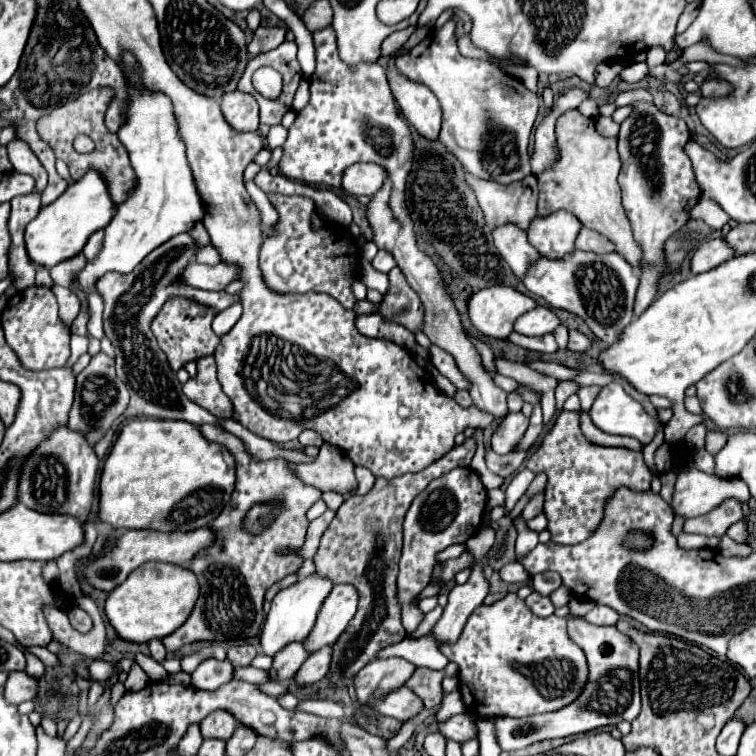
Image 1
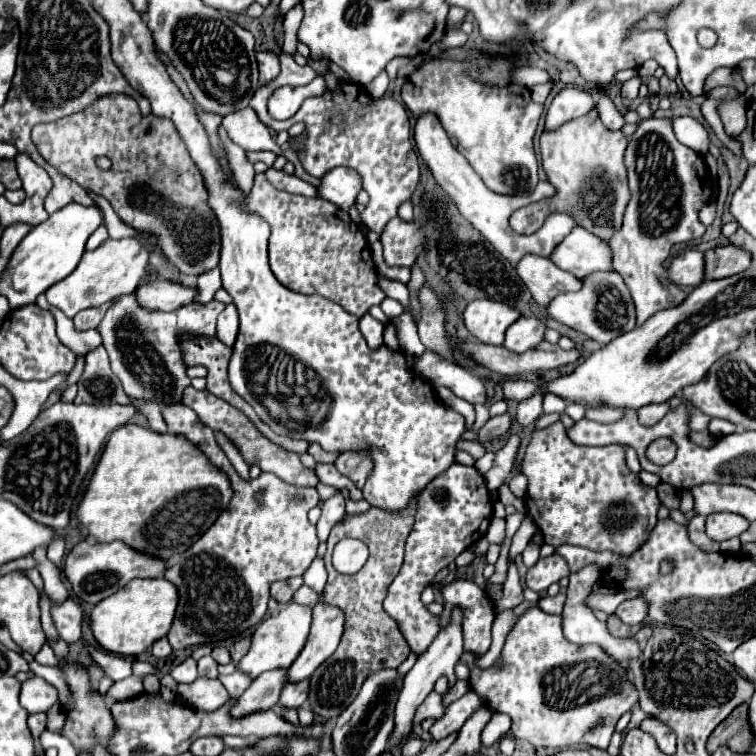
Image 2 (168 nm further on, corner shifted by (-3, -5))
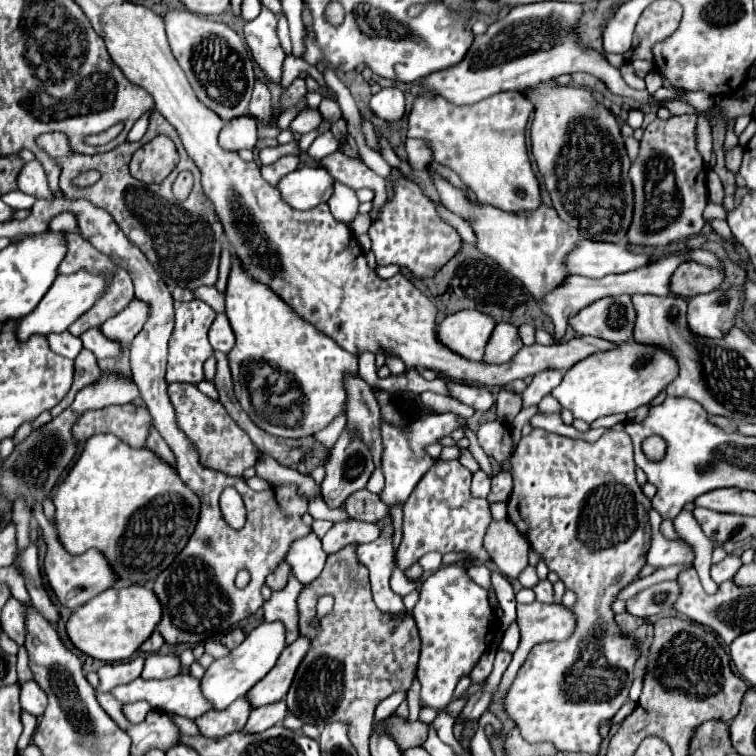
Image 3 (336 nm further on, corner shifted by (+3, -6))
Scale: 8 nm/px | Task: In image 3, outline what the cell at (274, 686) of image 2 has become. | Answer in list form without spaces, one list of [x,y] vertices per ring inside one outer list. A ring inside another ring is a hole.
[[[246,698],[242,700],[234,700],[234,704],[230,704],[230,708],[224,708],[222,712],[206,712],[204,716],[200,716],[196,722],[200,734],[204,738],[224,738],[236,730],[242,728],[242,724],[246,724],[248,716],[250,716],[250,704]]]

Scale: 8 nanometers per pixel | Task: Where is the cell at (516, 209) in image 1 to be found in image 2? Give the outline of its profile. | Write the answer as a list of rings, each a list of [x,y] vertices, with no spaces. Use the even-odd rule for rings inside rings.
[[[422,113],[416,121],[414,127],[414,141],[418,147],[420,157],[426,161],[426,165],[430,167],[436,183],[456,201],[460,213],[492,243],[492,247],[496,247],[496,251],[500,251],[512,265],[516,265],[516,261],[520,261],[522,255],[526,253],[536,253],[542,257],[548,257],[552,253],[552,249],[556,247],[556,243],[560,243],[560,239],[564,239],[564,235],[568,235],[568,231],[576,225],[572,223],[570,215],[564,213],[554,213],[546,219],[544,229],[538,229],[534,235],[518,235],[516,231],[512,231],[508,219],[510,215],[524,207],[530,205],[534,201],[540,201],[544,197],[552,197],[554,195],[554,187],[548,181],[540,181],[536,185],[536,189],[530,195],[500,195],[490,191],[482,179],[476,175],[476,171],[470,167],[470,163],[464,159],[464,155],[460,151],[456,151],[456,147],[452,147],[448,135],[444,133],[442,123],[438,121],[438,117],[434,113]]]

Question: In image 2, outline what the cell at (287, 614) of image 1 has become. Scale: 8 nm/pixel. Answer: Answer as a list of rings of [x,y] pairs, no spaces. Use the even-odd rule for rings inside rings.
[[[294,601],[286,603],[278,611],[278,615],[272,615],[258,625],[258,629],[252,635],[252,647],[248,655],[244,655],[244,659],[236,663],[236,667],[254,677],[278,667],[288,669],[294,663],[294,659],[300,655],[300,651],[304,649],[304,643],[310,633],[310,623],[312,623],[312,605],[302,605]]]

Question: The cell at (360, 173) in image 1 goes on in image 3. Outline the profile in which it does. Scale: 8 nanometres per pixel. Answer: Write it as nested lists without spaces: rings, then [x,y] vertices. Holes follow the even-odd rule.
[[[300,168],[290,174],[286,174],[278,184],[276,190],[280,192],[280,198],[296,208],[296,210],[310,210],[316,204],[328,202],[332,196],[332,176],[326,168]]]

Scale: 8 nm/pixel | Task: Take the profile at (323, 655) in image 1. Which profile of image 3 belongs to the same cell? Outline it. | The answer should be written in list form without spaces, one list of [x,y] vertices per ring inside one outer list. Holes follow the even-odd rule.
[[[280,700],[278,704],[268,704],[268,706],[256,708],[254,712],[250,712],[248,722],[246,722],[246,726],[242,728],[242,732],[246,732],[246,734],[256,734],[256,732],[268,730],[268,728],[272,728],[274,724],[282,722],[286,714],[288,714],[288,708],[286,708],[286,702],[284,702],[284,700]]]

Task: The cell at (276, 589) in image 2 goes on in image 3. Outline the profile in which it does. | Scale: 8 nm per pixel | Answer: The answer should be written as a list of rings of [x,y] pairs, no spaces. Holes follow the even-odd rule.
[[[280,562],[278,568],[276,568],[274,572],[268,574],[266,584],[268,584],[272,590],[280,590],[280,588],[284,588],[284,586],[286,586],[286,580],[288,580],[288,570],[290,570],[290,566],[288,566],[286,562]]]

